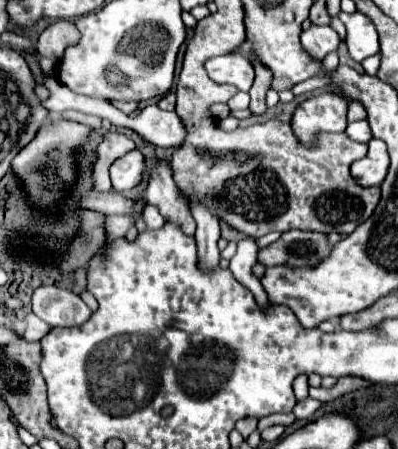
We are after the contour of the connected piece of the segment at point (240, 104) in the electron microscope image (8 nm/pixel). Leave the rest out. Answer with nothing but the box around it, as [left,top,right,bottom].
[228,91,250,111]

